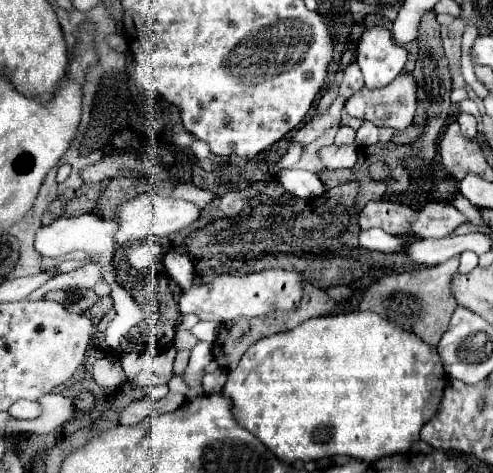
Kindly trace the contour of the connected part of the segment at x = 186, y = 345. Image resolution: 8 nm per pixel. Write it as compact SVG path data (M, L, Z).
M183 329L177 331L177 335L175 335L175 347L177 349L193 349L195 345L197 345L197 339L189 331L183 331Z

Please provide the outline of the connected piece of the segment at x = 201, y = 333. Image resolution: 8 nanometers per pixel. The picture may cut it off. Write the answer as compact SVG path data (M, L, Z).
M199 321L190 332L202 342L215 343L219 331L219 324L212 321Z

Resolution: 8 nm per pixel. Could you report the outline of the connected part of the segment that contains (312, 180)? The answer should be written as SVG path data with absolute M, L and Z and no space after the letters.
M283 169L279 173L279 179L283 181L283 187L301 199L317 199L327 189L317 173L303 171L303 169Z

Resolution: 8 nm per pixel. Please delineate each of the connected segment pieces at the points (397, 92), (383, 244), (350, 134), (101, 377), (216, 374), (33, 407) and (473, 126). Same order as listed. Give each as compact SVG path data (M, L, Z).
M399 73L389 85L381 89L367 89L363 87L361 91L353 93L347 103L345 111L361 121L371 121L377 127L391 127L391 129L407 129L413 123L413 113L415 113L415 103L417 103L417 79L413 73Z
M367 229L359 233L359 245L371 251L381 251L381 253L395 253L401 251L397 245L397 237L385 233L383 229Z
M341 126L335 136L335 144L351 144L355 141L355 131L349 126Z
M103 357L95 363L93 367L93 377L101 387L109 387L109 389L117 389L125 383L125 373L121 369L121 363L113 357Z
M217 369L213 373L207 373L203 377L203 391L205 393L215 393L215 391L221 391L223 385L227 381L227 371L225 369Z
M19 399L9 407L9 415L13 419L37 419L41 415L41 405L37 401Z
M465 113L458 114L457 122L459 123L461 134L469 139L475 138L477 135L477 121L476 119Z

